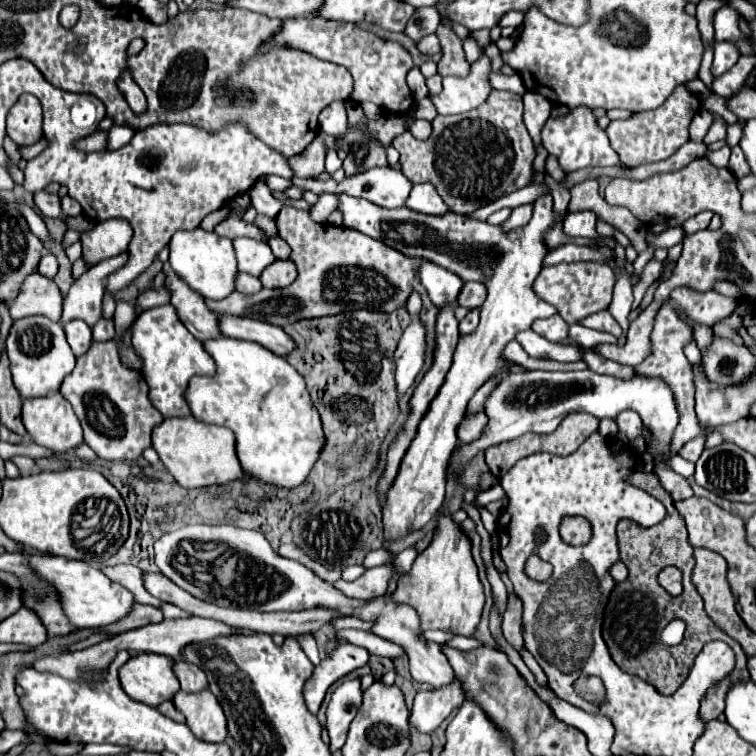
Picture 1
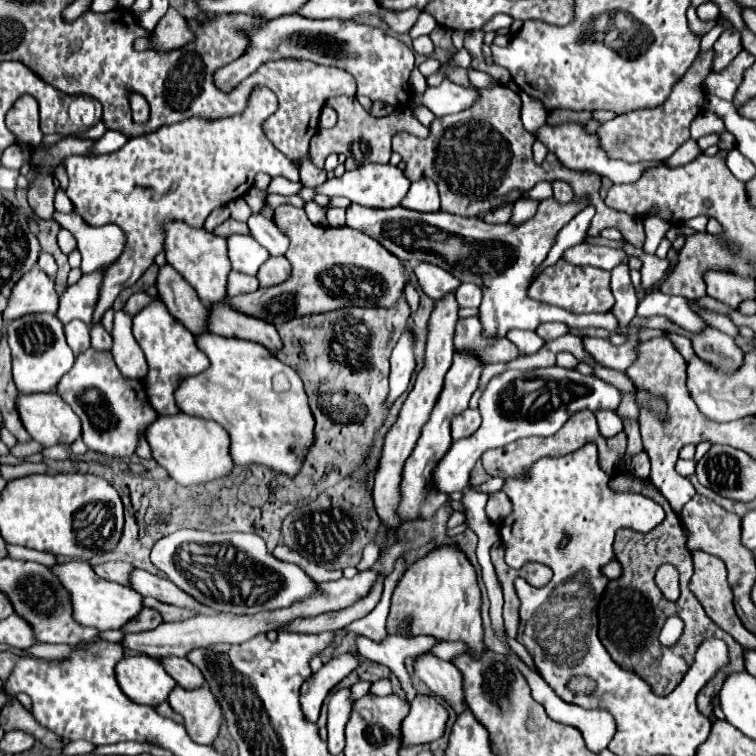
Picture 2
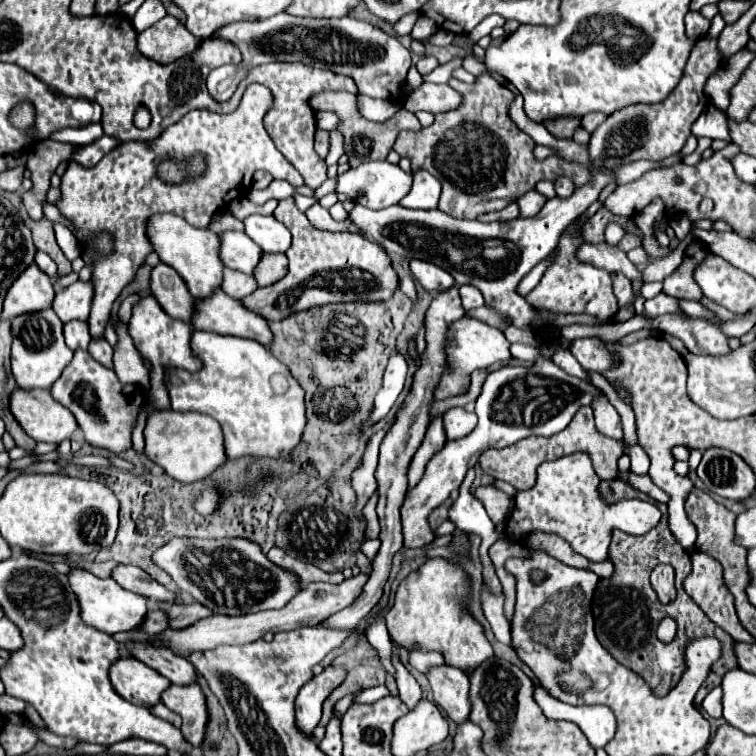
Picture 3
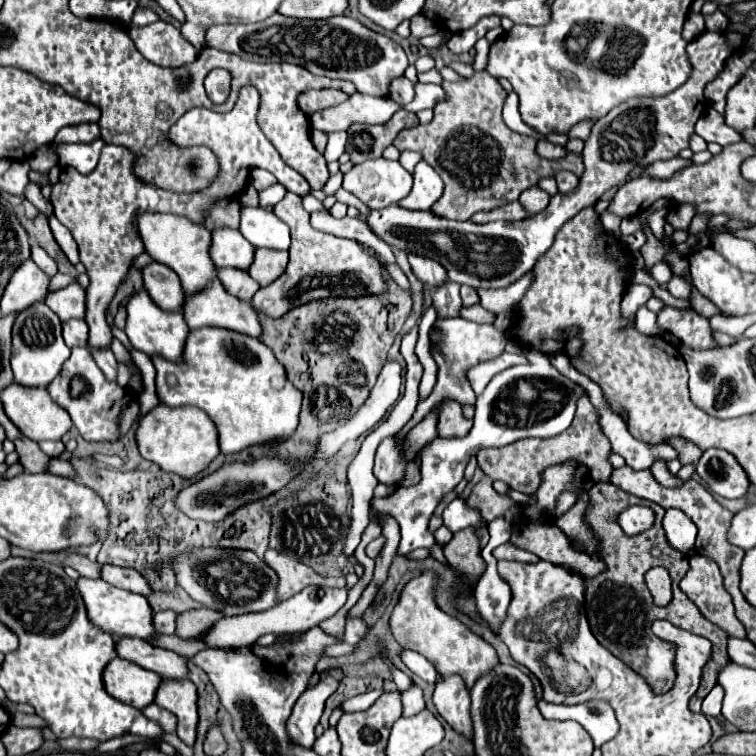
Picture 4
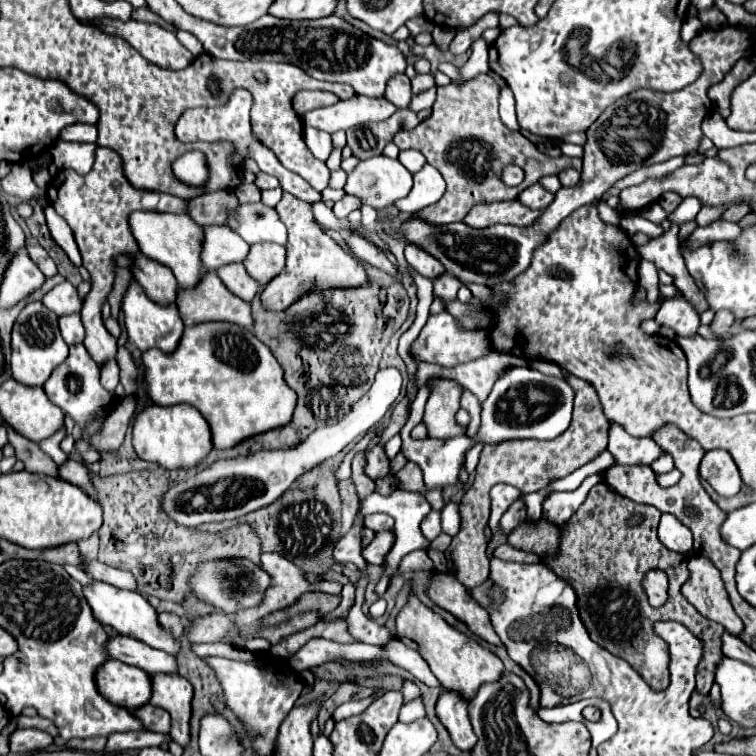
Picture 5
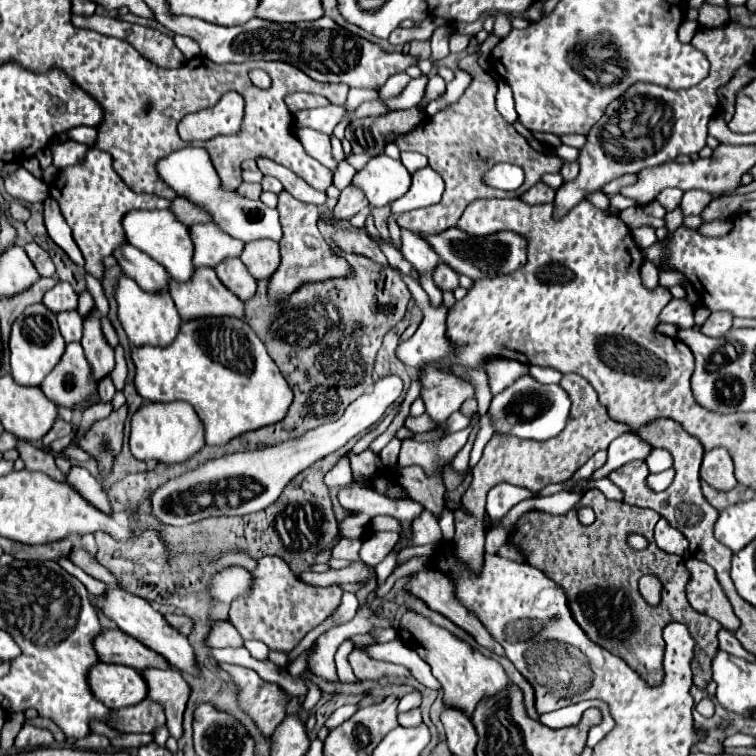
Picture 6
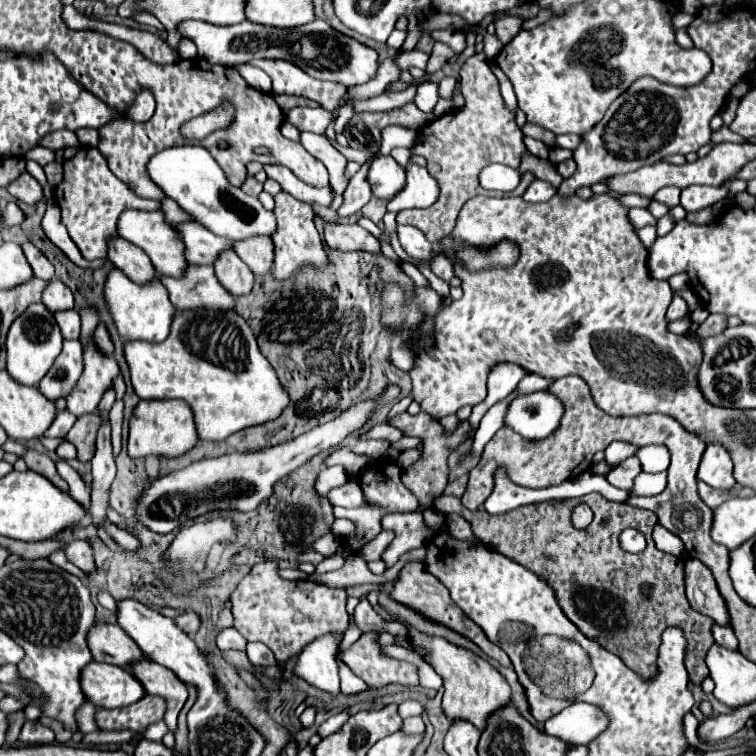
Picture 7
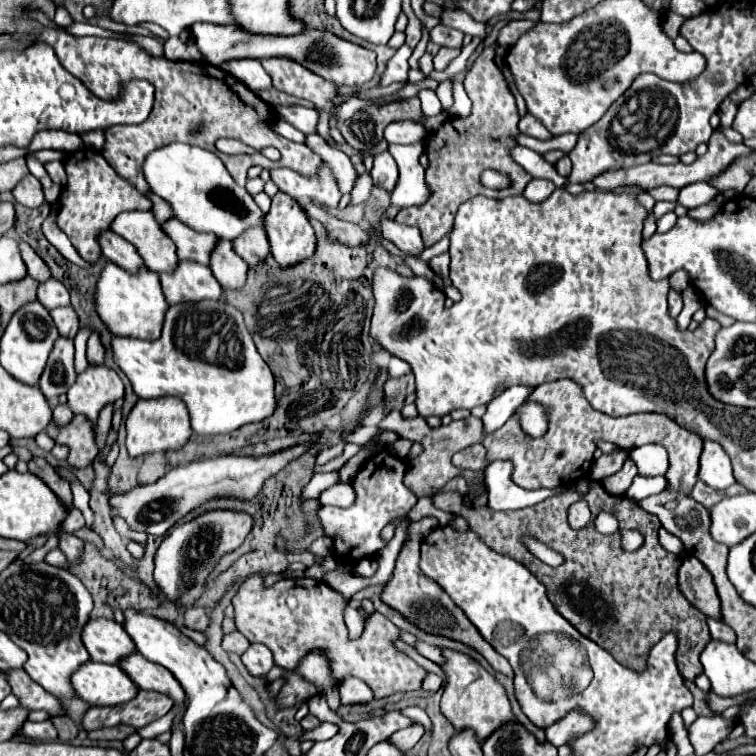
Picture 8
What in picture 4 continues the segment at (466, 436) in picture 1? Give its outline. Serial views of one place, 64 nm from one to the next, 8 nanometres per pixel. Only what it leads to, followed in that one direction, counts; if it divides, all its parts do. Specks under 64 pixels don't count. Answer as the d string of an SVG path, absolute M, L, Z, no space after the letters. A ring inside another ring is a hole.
M446 398L438 404L438 422L436 422L436 432L440 438L464 437L472 428L472 420L466 420L462 416L462 406Z

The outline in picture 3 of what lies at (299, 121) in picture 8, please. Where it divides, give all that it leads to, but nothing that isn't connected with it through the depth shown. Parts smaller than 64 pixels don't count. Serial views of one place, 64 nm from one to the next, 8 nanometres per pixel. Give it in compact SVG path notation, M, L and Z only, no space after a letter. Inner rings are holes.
M357 94L357 105L364 118L374 122L384 122L394 116L401 105L392 99L375 99ZM316 112L316 128L320 130L336 130L340 124L340 118L336 112Z

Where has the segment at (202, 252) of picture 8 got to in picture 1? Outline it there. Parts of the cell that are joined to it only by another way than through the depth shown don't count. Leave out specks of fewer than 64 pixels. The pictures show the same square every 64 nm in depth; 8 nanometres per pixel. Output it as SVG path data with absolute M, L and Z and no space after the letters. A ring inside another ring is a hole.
M234 238L232 246L234 246L236 262L238 262L238 272L260 276L260 272L276 260L268 244L252 240L252 238Z

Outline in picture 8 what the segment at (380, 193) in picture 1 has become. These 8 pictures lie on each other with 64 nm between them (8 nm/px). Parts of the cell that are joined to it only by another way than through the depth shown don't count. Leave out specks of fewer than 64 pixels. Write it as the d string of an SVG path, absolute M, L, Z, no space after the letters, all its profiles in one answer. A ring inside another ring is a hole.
M380 152L374 158L374 168L372 168L372 180L374 184L386 188L388 192L392 192L392 188L396 186L396 176L398 176L398 168L394 158L390 156L390 152Z

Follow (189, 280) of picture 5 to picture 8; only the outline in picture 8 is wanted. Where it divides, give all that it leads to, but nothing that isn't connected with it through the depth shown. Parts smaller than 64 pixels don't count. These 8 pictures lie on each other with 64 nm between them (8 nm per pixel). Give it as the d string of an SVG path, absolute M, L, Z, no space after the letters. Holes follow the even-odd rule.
M152 212L118 214L110 230L128 240L144 260L146 268L152 272L172 272L172 268L178 264L176 246L164 236Z

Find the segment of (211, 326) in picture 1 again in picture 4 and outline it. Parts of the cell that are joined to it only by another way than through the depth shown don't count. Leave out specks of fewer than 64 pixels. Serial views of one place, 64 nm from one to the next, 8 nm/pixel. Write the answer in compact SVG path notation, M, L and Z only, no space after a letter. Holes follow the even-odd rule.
M150 262L148 266L142 268L142 280L144 280L146 292L160 308L168 312L182 308L186 294L180 286L176 272L172 272L172 268L160 262Z

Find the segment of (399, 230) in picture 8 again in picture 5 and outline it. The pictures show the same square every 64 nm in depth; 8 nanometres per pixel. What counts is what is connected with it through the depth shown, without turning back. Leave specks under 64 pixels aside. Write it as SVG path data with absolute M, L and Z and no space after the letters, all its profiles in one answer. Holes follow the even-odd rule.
M406 244L406 248L404 248L404 254L406 254L406 260L408 260L408 264L414 268L414 270L418 270L422 276L426 276L426 278L436 278L436 276L440 276L440 272L444 272L444 266L434 258L434 256L430 256L428 252L424 252L420 246L416 246L416 244Z

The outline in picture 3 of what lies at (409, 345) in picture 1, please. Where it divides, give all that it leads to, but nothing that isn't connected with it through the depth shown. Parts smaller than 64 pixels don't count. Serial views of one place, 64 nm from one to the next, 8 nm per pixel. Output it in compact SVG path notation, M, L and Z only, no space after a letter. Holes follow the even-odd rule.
M392 354L390 360L388 360L388 366L386 366L386 372L384 372L384 380L382 380L382 388L380 392L376 394L374 398L374 406L368 414L368 418L364 420L364 428L370 428L374 426L376 422L380 422L388 412L390 408L394 406L396 398L400 396L402 388L404 388L404 382L406 382L406 370L408 370L408 362L406 362L406 356L402 354Z

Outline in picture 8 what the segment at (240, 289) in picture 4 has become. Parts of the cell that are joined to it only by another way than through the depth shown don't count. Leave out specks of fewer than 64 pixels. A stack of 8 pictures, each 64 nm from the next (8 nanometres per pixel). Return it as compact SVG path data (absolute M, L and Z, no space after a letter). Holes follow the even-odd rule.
M218 240L210 254L210 270L224 288L242 288L248 264L236 256L230 240Z

